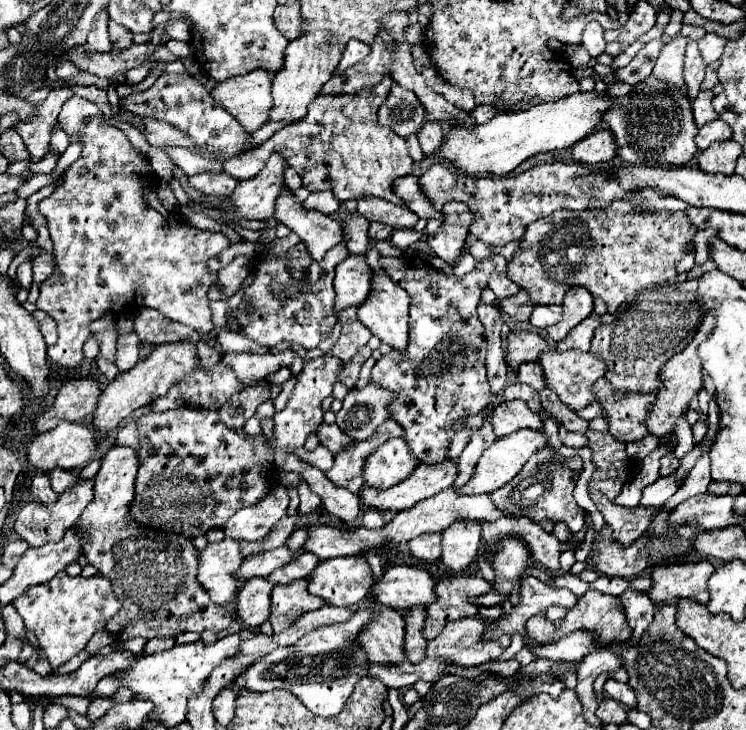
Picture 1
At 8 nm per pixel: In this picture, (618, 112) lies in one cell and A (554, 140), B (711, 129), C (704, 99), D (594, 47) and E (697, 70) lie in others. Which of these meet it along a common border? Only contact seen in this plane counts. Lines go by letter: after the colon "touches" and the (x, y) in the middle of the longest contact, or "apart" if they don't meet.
A: touches (606, 108)
B: touches (694, 140)
C: touches (693, 116)
D: apart
E: touches (689, 94)

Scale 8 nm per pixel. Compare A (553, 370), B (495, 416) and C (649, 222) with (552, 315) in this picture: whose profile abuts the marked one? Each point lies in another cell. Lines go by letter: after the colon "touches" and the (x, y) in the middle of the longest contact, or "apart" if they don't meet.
A: apart
B: apart
C: touches (548, 304)

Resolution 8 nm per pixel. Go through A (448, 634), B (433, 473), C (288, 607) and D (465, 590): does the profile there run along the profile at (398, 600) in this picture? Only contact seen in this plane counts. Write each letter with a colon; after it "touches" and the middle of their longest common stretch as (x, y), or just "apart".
A: apart
B: apart
C: apart
D: touches (436, 596)

